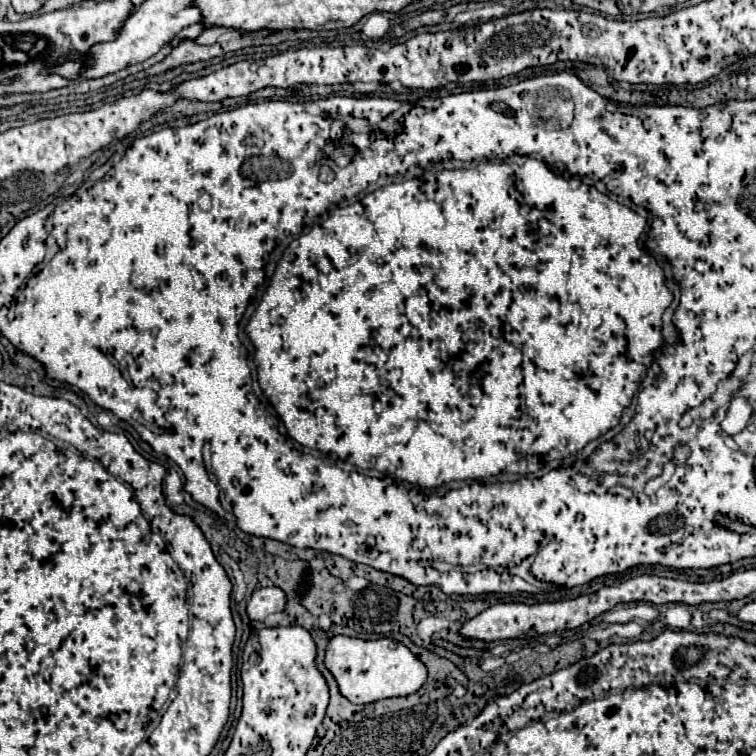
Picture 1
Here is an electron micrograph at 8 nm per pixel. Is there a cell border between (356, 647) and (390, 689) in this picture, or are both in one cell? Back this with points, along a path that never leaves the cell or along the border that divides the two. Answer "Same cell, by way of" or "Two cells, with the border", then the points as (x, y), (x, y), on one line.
Same cell, by way of (355, 679)

